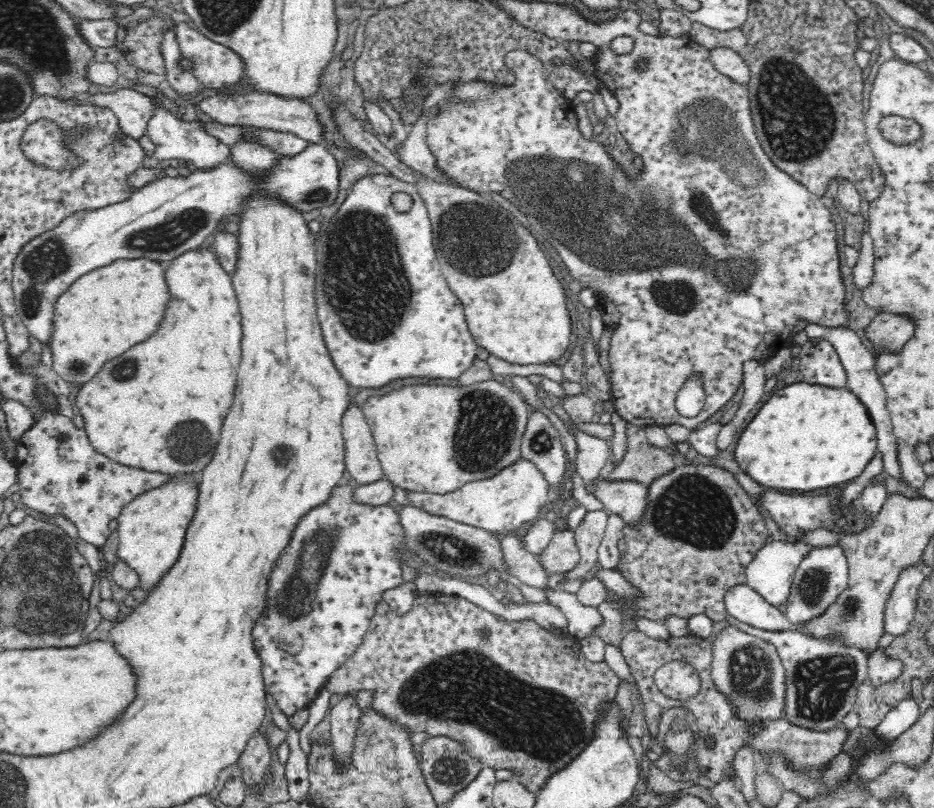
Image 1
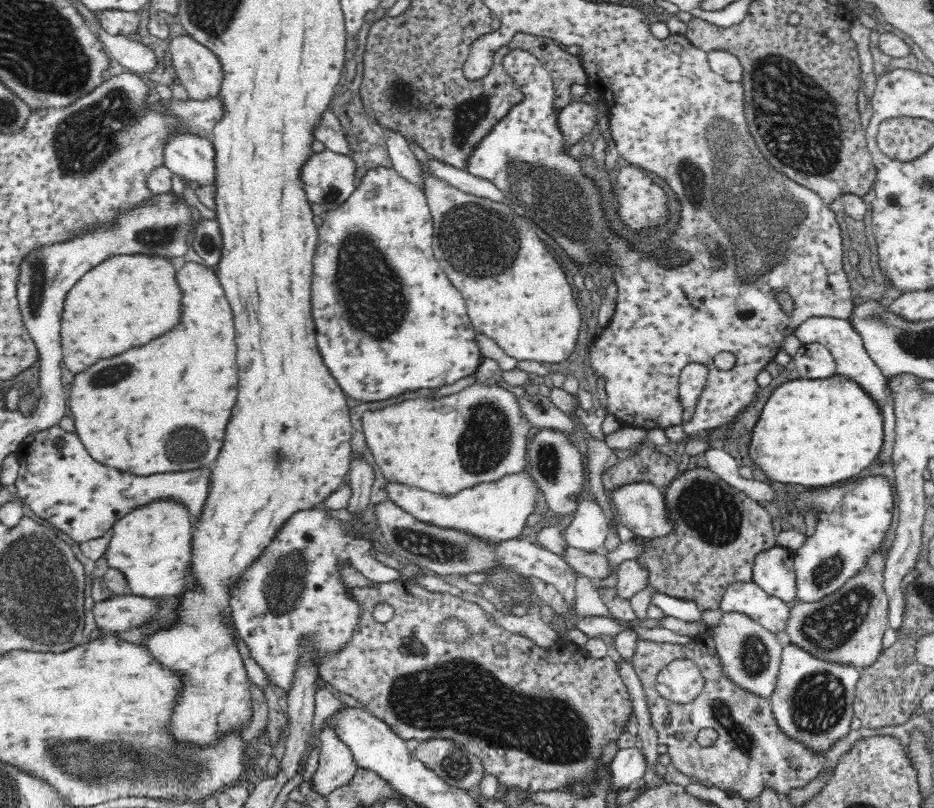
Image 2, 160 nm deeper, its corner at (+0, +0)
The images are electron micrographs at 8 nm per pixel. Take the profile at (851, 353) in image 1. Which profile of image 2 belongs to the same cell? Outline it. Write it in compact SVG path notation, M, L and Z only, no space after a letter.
M826 316L811 317L799 324L793 333L802 343L820 343L828 348L834 357L837 374L858 384L875 402L878 410L882 411L884 409L886 402L888 402L888 397L886 397L886 375L882 373L882 369L876 365L876 362L868 354L860 333L854 329L850 319L844 320Z

